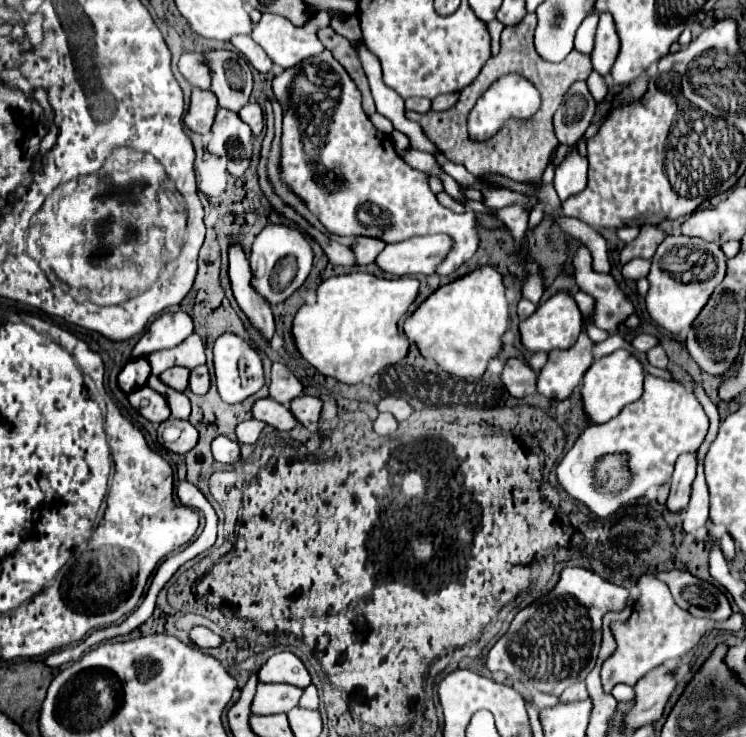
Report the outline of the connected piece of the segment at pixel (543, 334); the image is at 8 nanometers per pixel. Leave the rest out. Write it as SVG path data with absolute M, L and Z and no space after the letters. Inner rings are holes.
M556 292L550 300L546 300L544 304L538 306L538 310L526 318L520 324L520 336L522 336L522 344L528 350L542 350L542 352L550 352L554 348L570 348L572 344L576 344L578 336L582 332L582 314L572 298L572 294L568 292Z

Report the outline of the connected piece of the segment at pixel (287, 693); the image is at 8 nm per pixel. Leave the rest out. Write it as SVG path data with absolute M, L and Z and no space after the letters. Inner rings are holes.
M258 684L252 714L282 714L298 706L302 688L292 684Z

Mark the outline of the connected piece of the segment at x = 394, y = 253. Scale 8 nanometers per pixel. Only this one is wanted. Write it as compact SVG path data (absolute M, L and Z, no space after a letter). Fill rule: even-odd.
M446 234L408 238L396 244L388 244L376 258L376 264L394 276L430 276L436 272L450 250L452 238Z

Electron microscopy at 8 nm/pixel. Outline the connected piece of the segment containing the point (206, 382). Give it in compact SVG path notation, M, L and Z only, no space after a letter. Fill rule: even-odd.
M198 366L192 370L190 374L190 390L194 394L206 394L210 390L210 374L208 374L208 366Z

